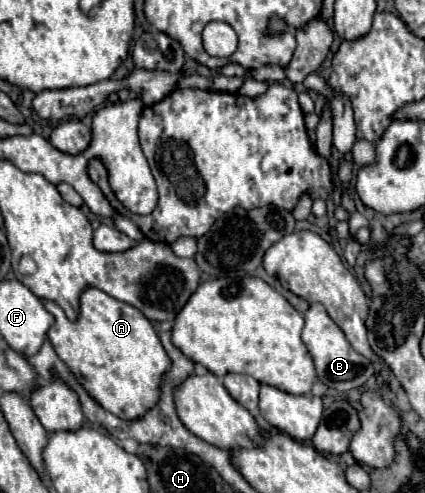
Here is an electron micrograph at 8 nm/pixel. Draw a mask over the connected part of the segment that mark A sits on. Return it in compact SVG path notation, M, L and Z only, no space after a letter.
M88 287L82 297L80 297L80 315L78 321L68 321L64 311L52 303L46 301L46 309L54 315L56 323L54 327L50 327L48 337L58 353L58 357L74 371L74 375L78 377L78 381L82 383L82 387L110 413L118 415L120 419L126 421L134 421L134 419L142 419L154 405L158 405L160 401L160 385L162 385L162 377L164 373L172 367L172 361L168 357L168 353L164 351L152 323L132 305L122 303L110 295L106 295L100 289Z

